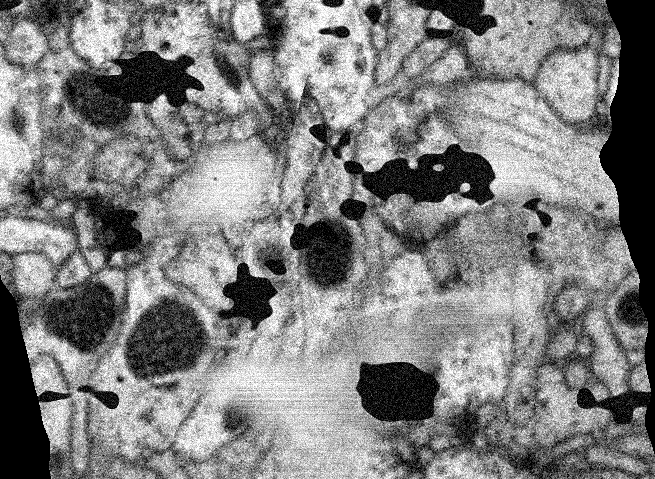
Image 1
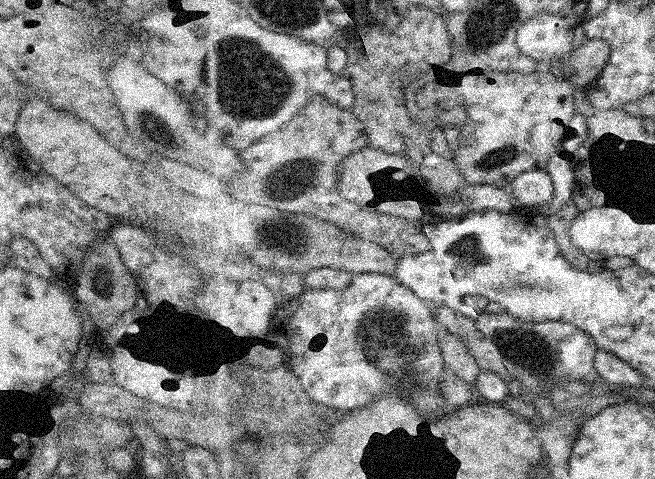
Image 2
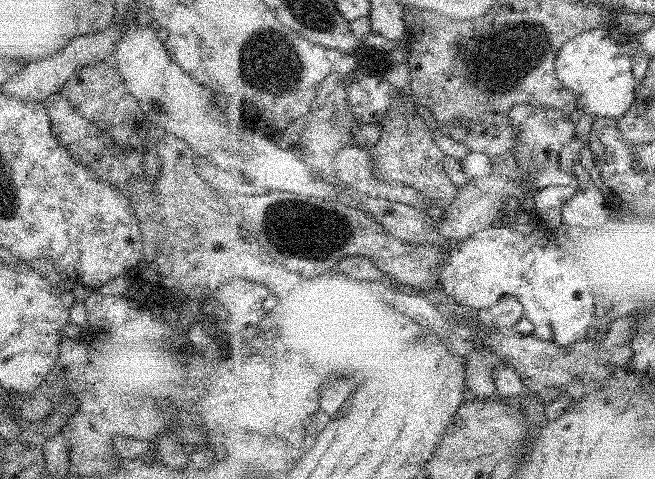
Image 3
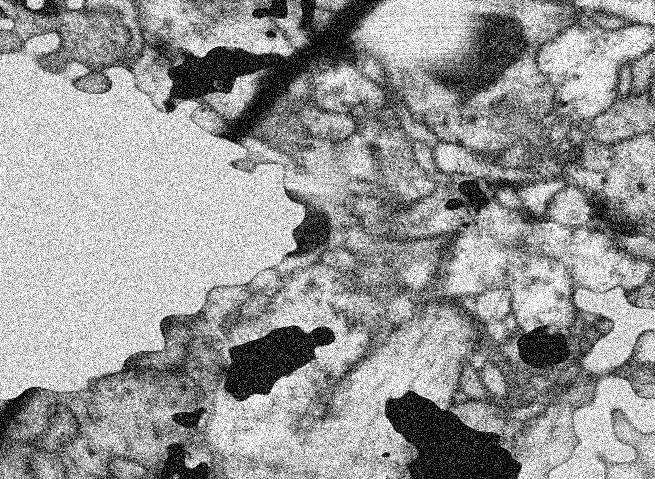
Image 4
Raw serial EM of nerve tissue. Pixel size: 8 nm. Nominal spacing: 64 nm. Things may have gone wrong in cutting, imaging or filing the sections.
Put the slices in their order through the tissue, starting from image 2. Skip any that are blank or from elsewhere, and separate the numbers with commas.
2, 1, 3, 4

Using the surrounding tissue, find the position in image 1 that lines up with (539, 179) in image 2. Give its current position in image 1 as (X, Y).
(238, 22)

